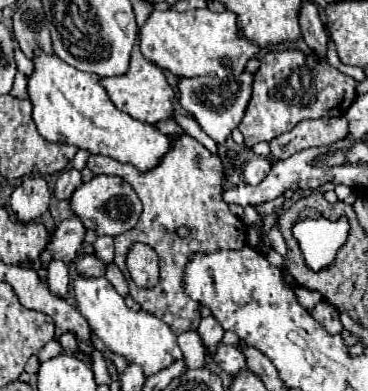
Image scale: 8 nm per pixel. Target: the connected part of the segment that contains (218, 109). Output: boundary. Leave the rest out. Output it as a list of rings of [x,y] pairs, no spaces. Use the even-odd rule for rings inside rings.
[[[243,72],[239,78],[183,78],[179,82],[179,102],[181,106],[193,114],[193,118],[199,122],[203,132],[211,136],[215,142],[225,142],[231,136],[231,130],[237,128],[241,122],[245,108],[251,98],[251,84],[253,74]]]

